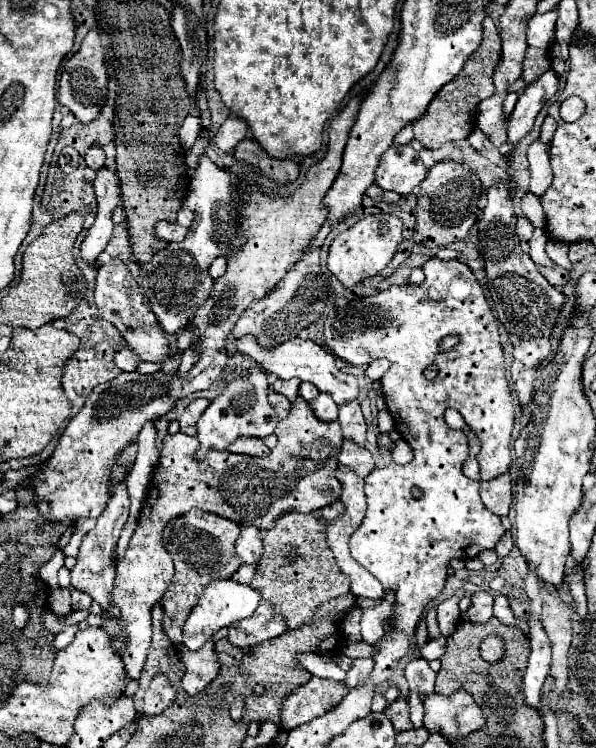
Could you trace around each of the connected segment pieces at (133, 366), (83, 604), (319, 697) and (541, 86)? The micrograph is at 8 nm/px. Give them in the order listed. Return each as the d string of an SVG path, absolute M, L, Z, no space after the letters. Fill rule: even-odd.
M123 348L123 350L119 350L117 354L115 354L115 366L117 368L121 368L121 370L127 370L127 372L131 372L131 370L137 370L137 364L139 364L139 360L137 360L137 356L133 356L133 352L129 352L127 348Z
M73 586L68 587L71 594L71 603L73 610L89 610L93 599L91 596L87 596L87 593L79 592L73 588Z
M313 676L305 686L297 688L297 692L285 700L281 712L283 728L295 728L325 714L333 704L339 704L345 694L347 688L343 682Z
M551 68L545 74L541 74L535 82L525 86L525 90L521 92L521 96L517 100L517 106L515 106L515 110L511 114L509 144L503 144L499 148L501 154L509 156L513 152L519 138L525 136L531 130L535 116L539 114L543 104L557 92L557 88L559 88L559 80L557 80L557 74L553 74Z

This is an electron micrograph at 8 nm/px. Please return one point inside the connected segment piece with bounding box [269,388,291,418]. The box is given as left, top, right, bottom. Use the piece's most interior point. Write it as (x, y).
(280, 403)

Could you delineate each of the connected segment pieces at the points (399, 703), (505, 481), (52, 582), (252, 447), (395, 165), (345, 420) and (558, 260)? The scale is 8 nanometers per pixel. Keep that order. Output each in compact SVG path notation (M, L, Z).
M399 698L399 700L395 700L393 704L389 704L389 706L385 708L385 716L393 722L393 726L395 726L397 732L413 728L413 724L411 724L411 720L409 720L409 704L407 704L405 698Z
M503 474L485 484L481 484L481 500L483 504L495 512L497 516L507 516L511 506L511 476Z
M57 550L52 558L43 564L39 570L39 577L49 589L56 589L58 584L58 572L64 566L62 550Z
M237 438L233 444L229 444L227 452L235 454L247 454L247 456L259 456L265 458L269 456L269 448L261 438Z
M391 144L379 160L375 184L379 184L383 190L409 194L425 176L427 168L417 150L413 150L411 146Z
M357 400L339 406L339 422L341 422L341 430L343 430L345 440L355 442L357 446L365 446L365 442L367 442L367 420L365 420Z
M549 240L547 246L545 246L547 256L549 256L557 266L561 266L561 268L565 268L565 270L571 270L573 264L571 264L569 258L567 258L567 250L569 250L569 244L557 244L555 240Z

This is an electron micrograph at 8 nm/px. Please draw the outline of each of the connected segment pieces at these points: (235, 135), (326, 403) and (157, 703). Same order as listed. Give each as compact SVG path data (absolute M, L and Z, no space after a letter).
M227 118L221 124L221 128L219 128L217 136L215 136L215 146L219 150L223 150L223 152L231 152L245 138L247 130L249 130L249 126L247 126L245 120L241 120L241 118Z
M321 392L321 394L311 402L311 408L313 408L315 416L321 418L321 420L327 420L327 422L337 420L337 404L335 404L333 398L331 398L329 394L325 394L325 392Z
M157 674L157 676L151 680L151 684L149 684L147 692L145 692L145 706L143 706L145 714L147 714L147 716L161 714L161 712L163 712L165 708L169 708L173 702L175 702L175 690L173 690L173 686L169 684L167 676Z

